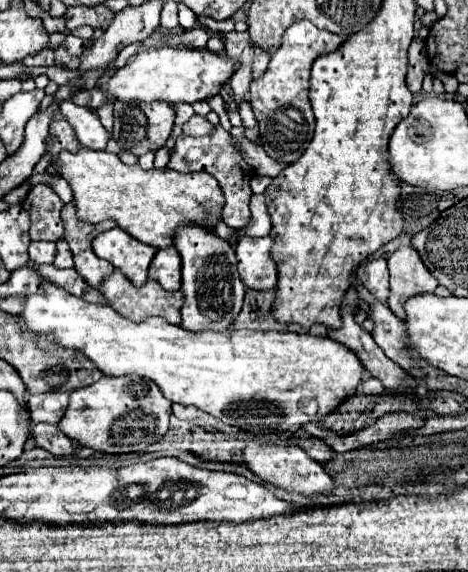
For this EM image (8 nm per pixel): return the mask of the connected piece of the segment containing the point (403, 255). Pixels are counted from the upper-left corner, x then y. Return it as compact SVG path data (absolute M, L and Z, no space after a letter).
M409 245L401 247L389 255L389 273L391 273L391 295L387 305L391 311L403 319L403 303L419 293L433 293L437 289L437 279L427 271L419 253Z

